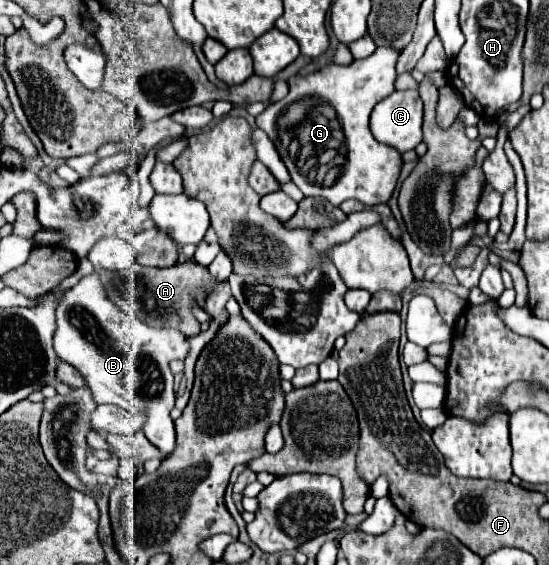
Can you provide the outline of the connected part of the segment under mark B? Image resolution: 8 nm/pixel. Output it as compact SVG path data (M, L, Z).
M97 272L81 278L73 288L69 288L55 308L55 336L53 348L59 360L71 364L83 376L91 396L97 404L115 404L129 412L141 412L147 416L143 426L143 434L151 444L155 444L161 452L171 454L177 446L175 442L175 428L169 416L169 410L175 404L175 390L173 390L173 374L169 370L171 360L185 360L189 352L189 340L177 330L171 328L151 328L135 316L121 312L105 294L105 288L99 282Z

